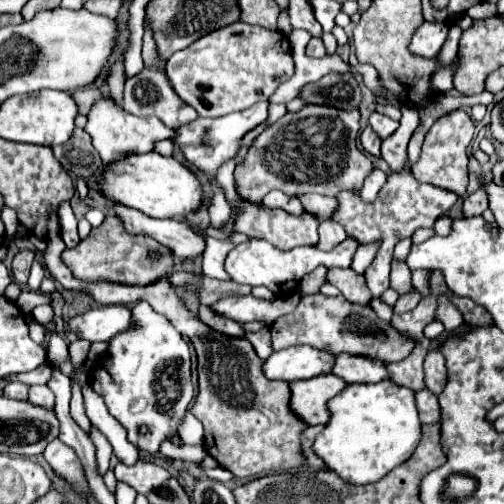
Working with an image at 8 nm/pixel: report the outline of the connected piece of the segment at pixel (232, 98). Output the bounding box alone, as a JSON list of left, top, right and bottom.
[166,22,294,118]

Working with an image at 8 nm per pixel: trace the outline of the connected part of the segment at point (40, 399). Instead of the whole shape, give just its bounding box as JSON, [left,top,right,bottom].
[28,384,54,408]

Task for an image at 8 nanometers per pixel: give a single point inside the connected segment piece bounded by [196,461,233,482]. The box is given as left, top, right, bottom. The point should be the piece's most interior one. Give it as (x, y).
(220, 474)

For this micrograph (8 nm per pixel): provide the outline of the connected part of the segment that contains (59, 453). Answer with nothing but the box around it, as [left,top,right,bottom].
[44,438,88,494]

